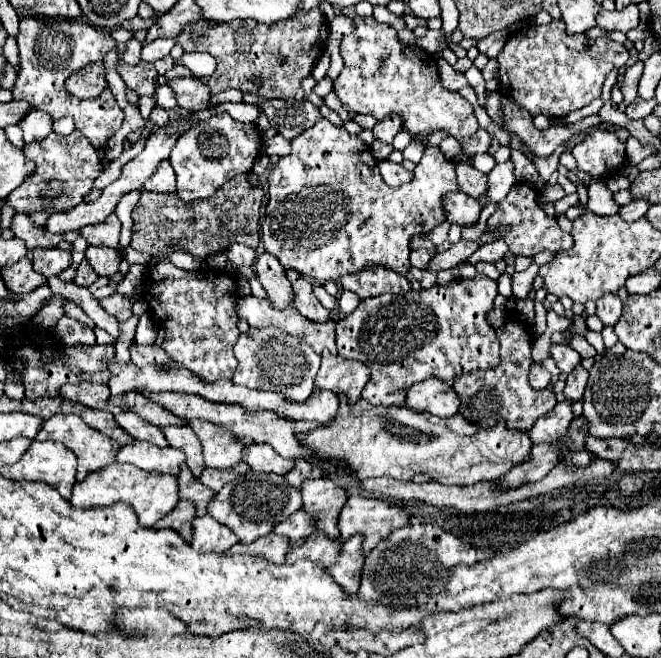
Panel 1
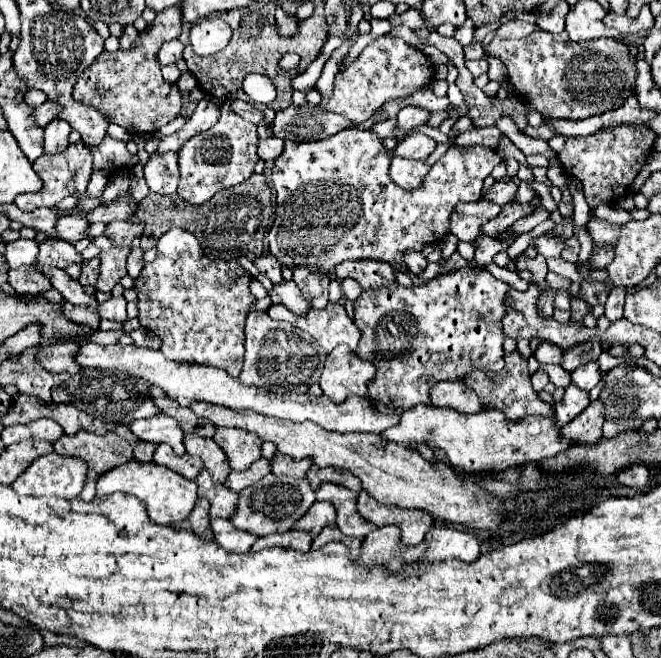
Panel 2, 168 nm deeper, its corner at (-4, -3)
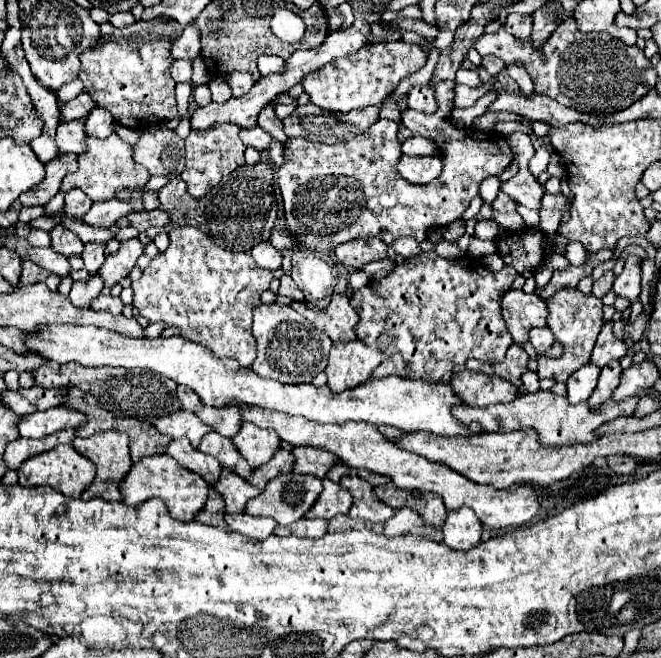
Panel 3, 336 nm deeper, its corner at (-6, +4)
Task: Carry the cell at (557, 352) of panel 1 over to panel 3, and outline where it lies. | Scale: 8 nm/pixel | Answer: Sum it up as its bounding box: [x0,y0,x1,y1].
[530,327,554,355]

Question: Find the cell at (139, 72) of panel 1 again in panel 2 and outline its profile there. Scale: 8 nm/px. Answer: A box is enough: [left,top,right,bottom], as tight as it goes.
[74,6,182,134]

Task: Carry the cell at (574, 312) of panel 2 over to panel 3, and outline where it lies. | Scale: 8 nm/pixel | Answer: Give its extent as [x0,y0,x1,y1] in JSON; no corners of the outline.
[538,289,602,383]

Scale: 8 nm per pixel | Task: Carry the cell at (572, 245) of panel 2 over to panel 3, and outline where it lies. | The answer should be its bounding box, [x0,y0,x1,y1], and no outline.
[566,241,586,265]

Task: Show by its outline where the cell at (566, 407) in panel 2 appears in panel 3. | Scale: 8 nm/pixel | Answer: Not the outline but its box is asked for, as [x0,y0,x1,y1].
[566,363,600,405]

